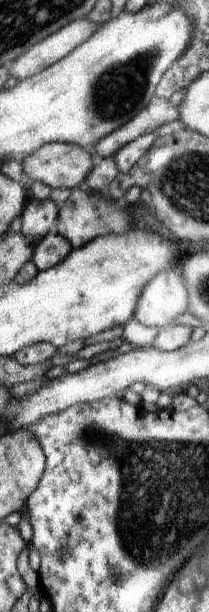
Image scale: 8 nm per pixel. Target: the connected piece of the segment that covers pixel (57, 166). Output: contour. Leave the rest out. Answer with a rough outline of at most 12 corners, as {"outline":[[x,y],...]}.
{"outline":[[45,144],[19,160],[30,180],[80,186],[95,165],[92,150]]}

